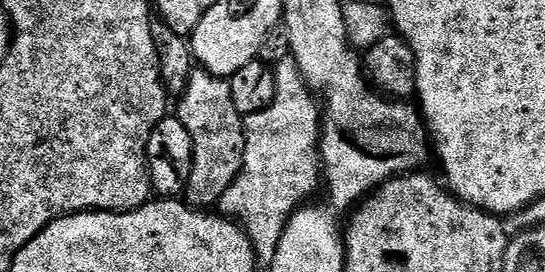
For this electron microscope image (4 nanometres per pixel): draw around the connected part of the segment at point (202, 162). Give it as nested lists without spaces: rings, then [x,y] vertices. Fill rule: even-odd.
[[[204,70],[190,72],[185,91],[176,104],[177,120],[183,122],[193,143],[193,169],[191,178],[187,178],[183,200],[191,208],[209,210],[220,205],[223,194],[231,190],[241,172],[245,161],[245,121],[241,112],[235,110],[235,102],[231,102],[228,79]]]

